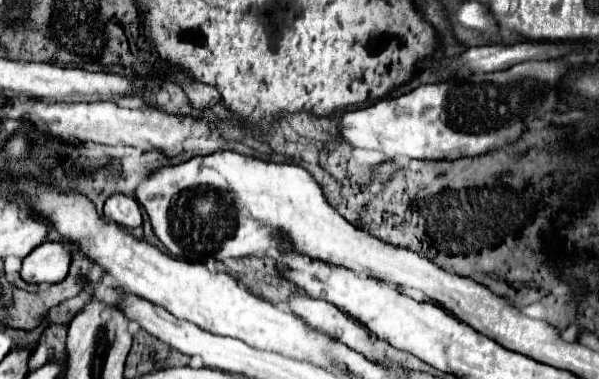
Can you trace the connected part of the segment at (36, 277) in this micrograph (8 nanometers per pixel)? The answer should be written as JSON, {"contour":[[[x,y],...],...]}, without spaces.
{"contour":[[[42,242],[24,260],[20,276],[28,284],[56,284],[68,274],[70,250],[64,242]]]}

